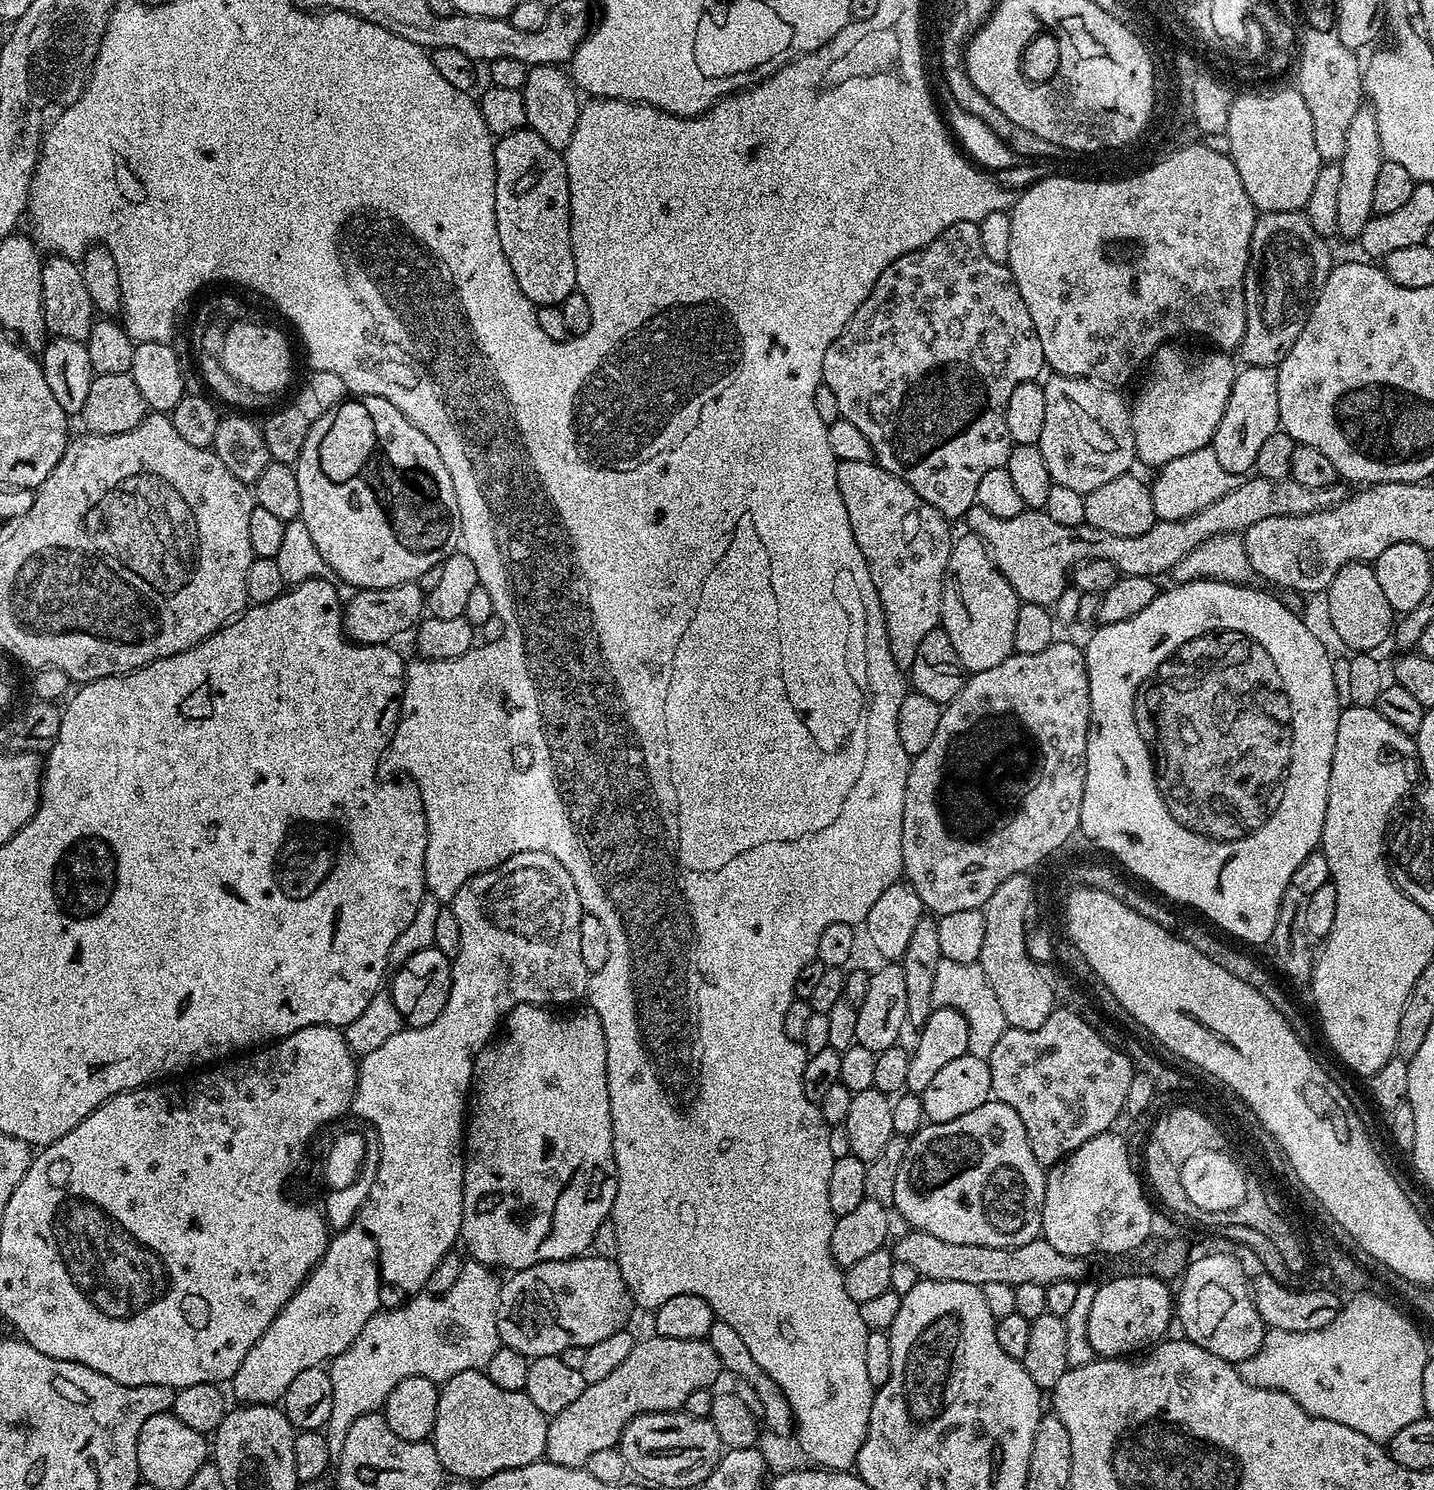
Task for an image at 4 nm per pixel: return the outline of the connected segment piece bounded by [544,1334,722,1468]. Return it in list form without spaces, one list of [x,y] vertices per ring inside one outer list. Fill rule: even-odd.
[[[649,1334],[645,1340],[637,1339],[634,1350],[630,1350],[630,1355],[608,1377],[602,1378],[602,1382],[594,1382],[584,1387],[576,1401],[570,1402],[566,1410],[549,1419],[544,1456],[558,1466],[585,1467],[590,1454],[619,1445],[622,1430],[634,1417],[644,1412],[674,1412],[683,1409],[686,1398],[690,1398],[694,1390],[711,1389],[712,1383],[719,1376],[722,1376],[720,1359],[707,1340],[662,1338],[655,1334]]]

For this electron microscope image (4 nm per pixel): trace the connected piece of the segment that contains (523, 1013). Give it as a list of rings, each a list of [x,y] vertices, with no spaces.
[[[519,1004],[513,1012],[504,1017],[502,1024],[508,1032],[501,1031],[499,1035],[489,1042],[479,1054],[476,1055],[476,1064],[472,1067],[472,1086],[470,1089],[470,1111],[466,1116],[466,1131],[464,1134],[464,1197],[462,1198],[462,1226],[460,1227],[460,1240],[468,1247],[467,1255],[479,1263],[488,1265],[493,1270],[508,1268],[512,1272],[521,1272],[542,1262],[555,1260],[569,1260],[575,1256],[585,1255],[594,1242],[594,1234],[598,1234],[598,1226],[603,1220],[609,1219],[614,1206],[614,1198],[618,1190],[618,1178],[614,1166],[614,1142],[612,1141],[612,1119],[610,1118],[610,1090],[608,1089],[608,1071],[606,1070],[606,1034],[602,1030],[600,1015],[591,1010],[585,1012],[572,1012],[576,1010],[553,1010],[548,1006],[538,1004]]]

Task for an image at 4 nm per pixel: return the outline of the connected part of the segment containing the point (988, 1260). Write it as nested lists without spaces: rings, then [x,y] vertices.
[[[908,1230],[908,1233],[894,1247],[895,1259],[908,1263],[925,1280],[938,1282],[958,1282],[959,1284],[985,1284],[986,1282],[1006,1282],[1017,1288],[1022,1282],[1038,1282],[1042,1285],[1067,1280],[1083,1281],[1088,1276],[1089,1261],[1082,1256],[1062,1254],[1054,1250],[1050,1242],[1037,1238],[1022,1246],[970,1246],[962,1242],[946,1242],[934,1238],[934,1234]]]

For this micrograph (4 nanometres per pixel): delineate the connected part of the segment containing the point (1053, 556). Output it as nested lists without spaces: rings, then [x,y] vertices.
[[[1253,475],[1245,479],[1230,494],[1222,494],[1218,502],[1210,502],[1206,510],[1198,510],[1190,518],[1181,520],[1162,520],[1156,523],[1146,534],[1137,536],[1123,536],[1122,534],[1110,534],[1107,530],[1098,530],[1094,526],[1083,523],[1073,528],[1058,526],[1054,518],[1050,518],[1043,510],[1026,510],[1022,514],[1014,514],[1014,518],[994,518],[990,510],[982,510],[973,506],[969,510],[966,523],[971,531],[981,538],[990,539],[990,548],[994,553],[994,559],[998,570],[1010,582],[1010,586],[1016,591],[1016,597],[1025,604],[1042,604],[1053,606],[1064,596],[1064,591],[1070,588],[1070,573],[1078,564],[1084,564],[1088,560],[1101,560],[1110,562],[1120,573],[1126,576],[1150,576],[1160,578],[1160,575],[1171,573],[1176,563],[1185,558],[1200,543],[1216,535],[1228,533],[1243,534],[1247,528],[1254,526],[1254,522],[1262,522],[1262,518],[1278,518],[1279,516],[1301,516],[1302,514],[1314,514],[1323,508],[1333,508],[1338,502],[1342,502],[1346,495],[1345,485],[1337,482],[1325,488],[1311,488],[1302,486],[1290,478],[1287,480],[1271,480]]]

